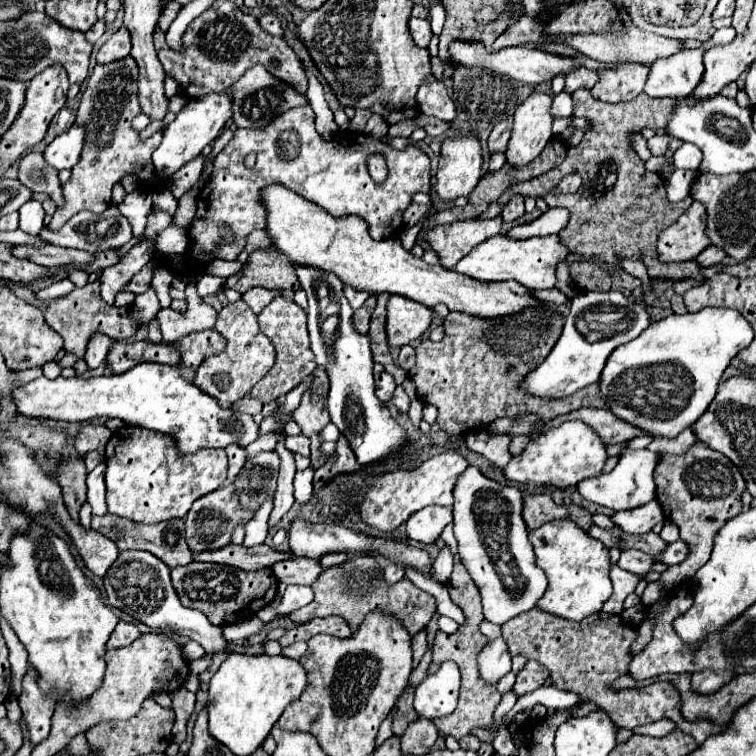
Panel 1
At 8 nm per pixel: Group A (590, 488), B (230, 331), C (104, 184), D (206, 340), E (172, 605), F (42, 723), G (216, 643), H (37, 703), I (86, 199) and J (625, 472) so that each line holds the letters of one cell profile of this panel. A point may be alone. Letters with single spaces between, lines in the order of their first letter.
A J
B
C I
D
E G
F H

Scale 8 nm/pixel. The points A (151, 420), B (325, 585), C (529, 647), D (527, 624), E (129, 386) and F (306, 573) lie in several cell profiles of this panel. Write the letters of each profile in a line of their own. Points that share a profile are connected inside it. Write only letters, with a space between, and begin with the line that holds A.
A E
B
C D
F

